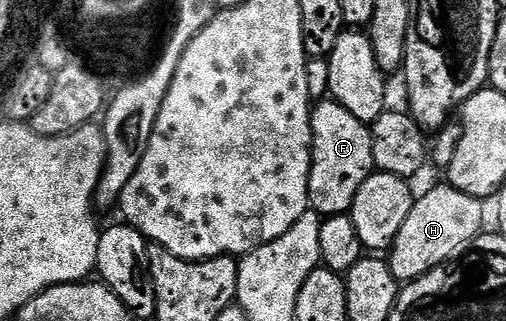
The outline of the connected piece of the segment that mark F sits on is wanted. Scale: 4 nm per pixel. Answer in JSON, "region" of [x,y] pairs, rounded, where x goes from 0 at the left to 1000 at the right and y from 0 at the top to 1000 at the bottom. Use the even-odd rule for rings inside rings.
{"region":[[[658,305],[619,327],[613,352],[617,455],[613,458],[613,648],[630,673],[674,673],[690,664],[704,629],[704,592],[741,533],[731,402],[711,368],[688,355]]]}

